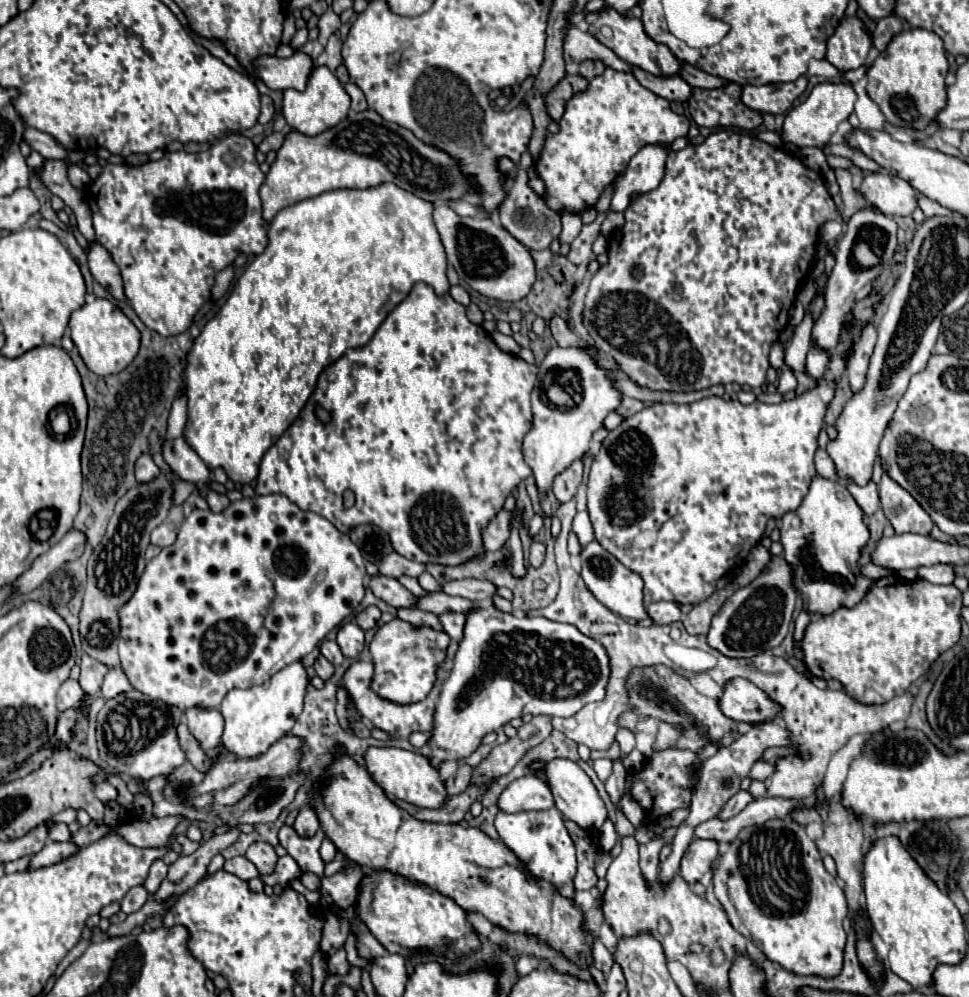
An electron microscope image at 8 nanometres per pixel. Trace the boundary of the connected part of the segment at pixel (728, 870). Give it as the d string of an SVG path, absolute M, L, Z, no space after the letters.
M769 820L761 826L749 826L749 828L743 828L739 832L739 836L731 842L731 848L721 854L717 858L717 862L713 864L713 884L715 884L715 896L719 898L719 902L723 904L727 916L729 916L729 922L731 926L741 932L745 938L753 940L753 944L771 960L771 962L779 962L785 970L789 972L795 972L797 976L823 976L825 980L833 980L835 976L839 976L839 968L843 968L843 948L845 948L845 942L847 942L847 916L849 916L849 906L847 906L847 900L845 900L845 894L843 890L835 884L833 876L825 870L823 862L821 862L821 854L817 852L815 848L815 842L811 838L807 838L805 834L805 828L801 828L799 824L795 824L793 820Z

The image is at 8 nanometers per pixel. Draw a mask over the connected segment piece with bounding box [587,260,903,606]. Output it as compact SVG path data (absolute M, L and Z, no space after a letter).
M891 260L891 262L887 262L883 266L883 272L873 282L869 294L865 298L859 298L855 302L855 306L853 306L853 324L847 326L847 334L839 340L835 352L831 354L831 360L827 364L827 372L823 374L823 378L817 380L815 388L803 392L801 396L797 396L793 400L783 400L779 404L753 402L749 406L743 406L737 400L723 400L723 398L717 398L717 396L703 398L703 400L691 402L691 404L659 404L657 402L657 404L647 406L645 410L637 412L635 416L625 418L621 426L617 426L615 430L609 432L609 436L603 440L603 446L601 446L599 454L593 458L593 464L591 464L589 482L587 482L587 510L591 514L591 522L593 522L593 528L595 528L597 542L607 552L611 552L625 568L629 568L631 572L635 572L635 574L639 574L643 578L643 582L645 582L645 586L643 586L643 602L645 604L653 604L653 602L659 602L659 600L671 600L671 602L675 602L679 606L683 606L683 604L697 606L699 602L707 600L715 592L717 580L721 576L725 576L727 572L731 572L731 570L735 570L735 568L739 568L743 564L743 560L747 558L747 554L751 552L751 548L761 540L767 522L771 518L779 520L787 512L799 508L799 504L803 502L803 496L807 494L807 488L809 488L811 480L817 476L815 464L813 464L813 456L815 456L815 452L819 448L817 446L817 436L819 436L821 428L825 426L823 418L825 418L827 406L831 404L831 400L835 396L835 384L841 378L841 374L847 370L847 356L851 354L851 348L853 348L855 340L859 340L863 326L871 324L875 320L875 314L877 314L875 312L875 304L887 296L887 292L891 290L891 286L895 284L895 280L899 278L901 268L903 268L901 260Z

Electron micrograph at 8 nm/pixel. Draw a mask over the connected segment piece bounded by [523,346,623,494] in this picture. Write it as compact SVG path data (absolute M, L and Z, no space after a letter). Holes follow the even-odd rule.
M555 346L543 358L537 382L531 392L533 404L533 426L523 440L523 458L535 474L535 484L539 494L551 490L551 484L559 472L571 466L573 460L581 458L589 450L593 432L603 424L609 412L617 410L623 402L623 394L617 388L615 378L607 368L601 368L595 358L595 348L561 348ZM559 390L561 394L579 394L581 400L575 406L565 408L553 402L551 394Z

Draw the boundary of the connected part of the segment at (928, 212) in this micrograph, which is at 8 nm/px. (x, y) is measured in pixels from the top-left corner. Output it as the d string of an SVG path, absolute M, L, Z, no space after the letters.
M921 196L917 200L917 204L919 204L919 208L923 210L925 216L947 216L947 214L951 214L947 208L943 208L941 204L937 204L937 202L933 202L933 200L925 198L925 196Z

